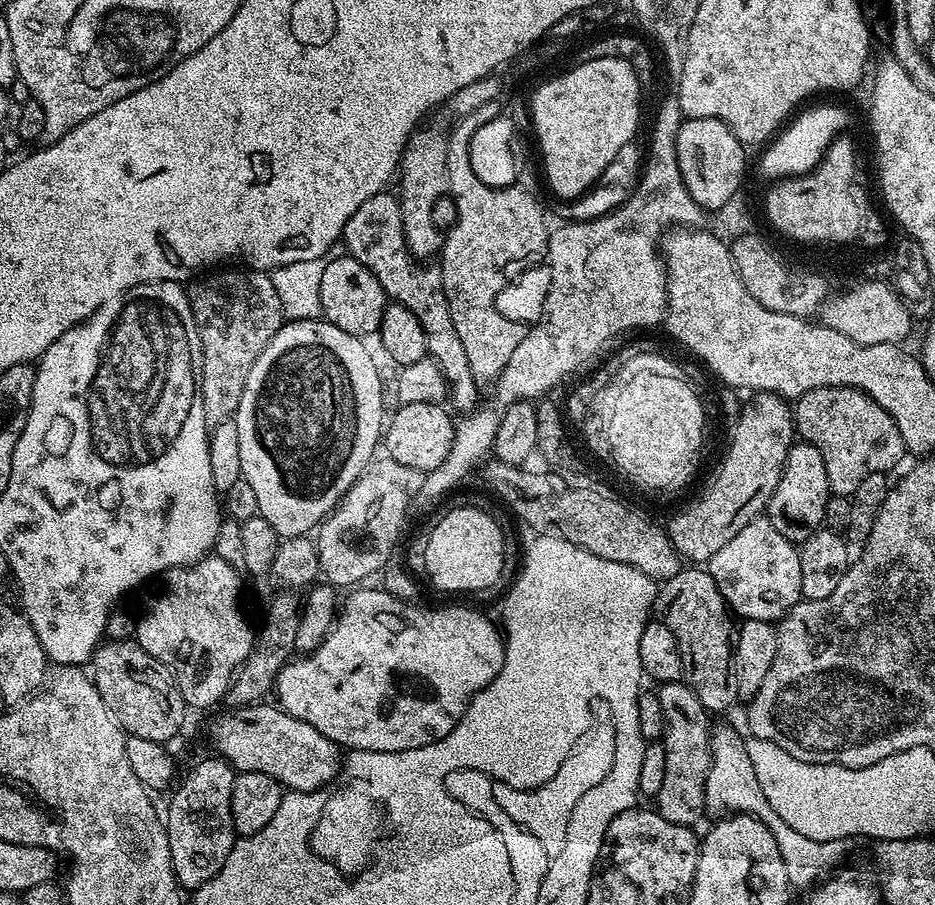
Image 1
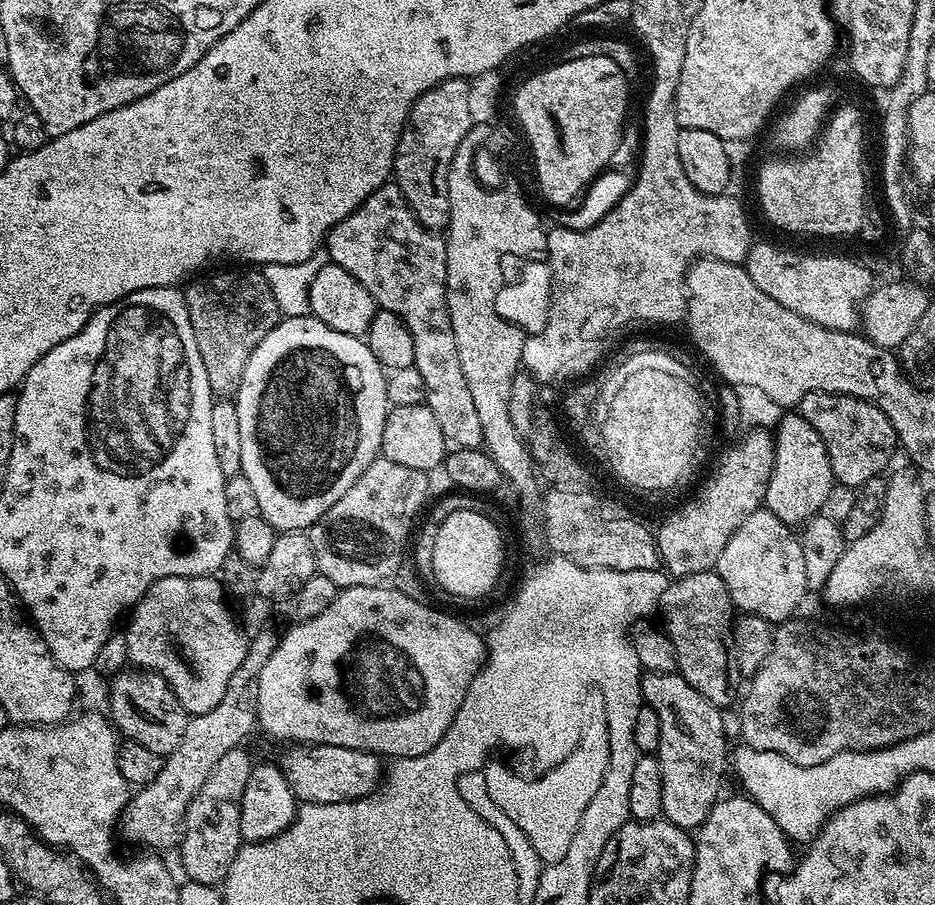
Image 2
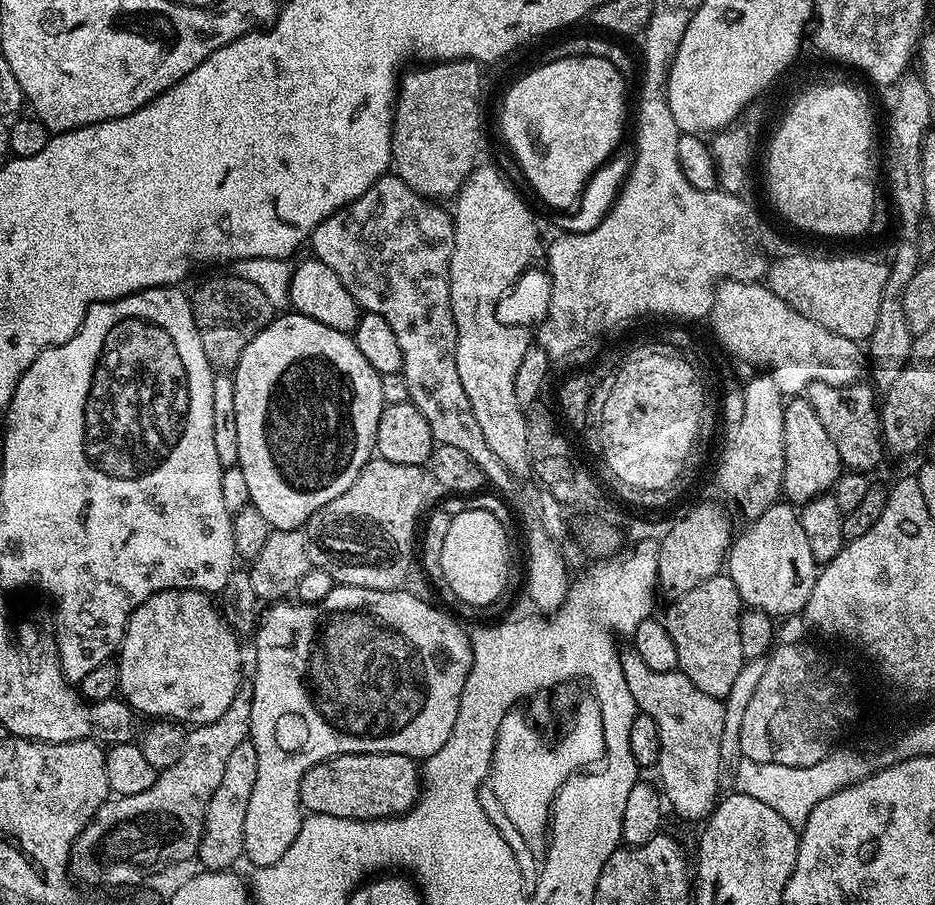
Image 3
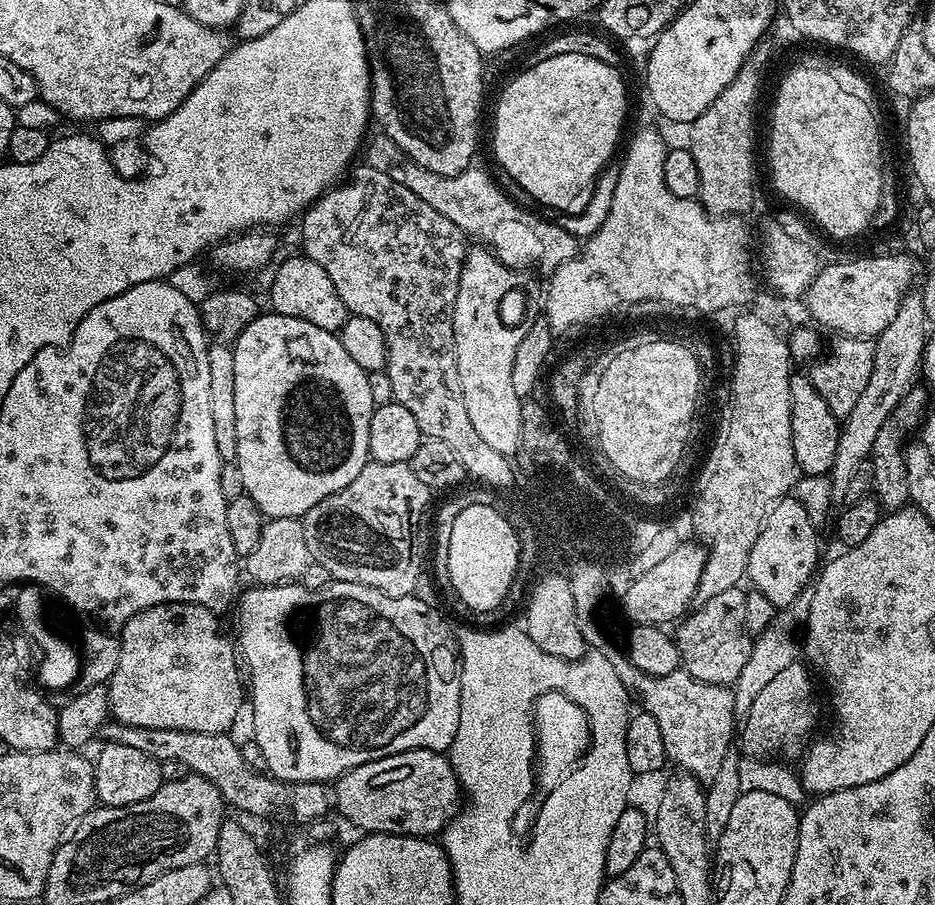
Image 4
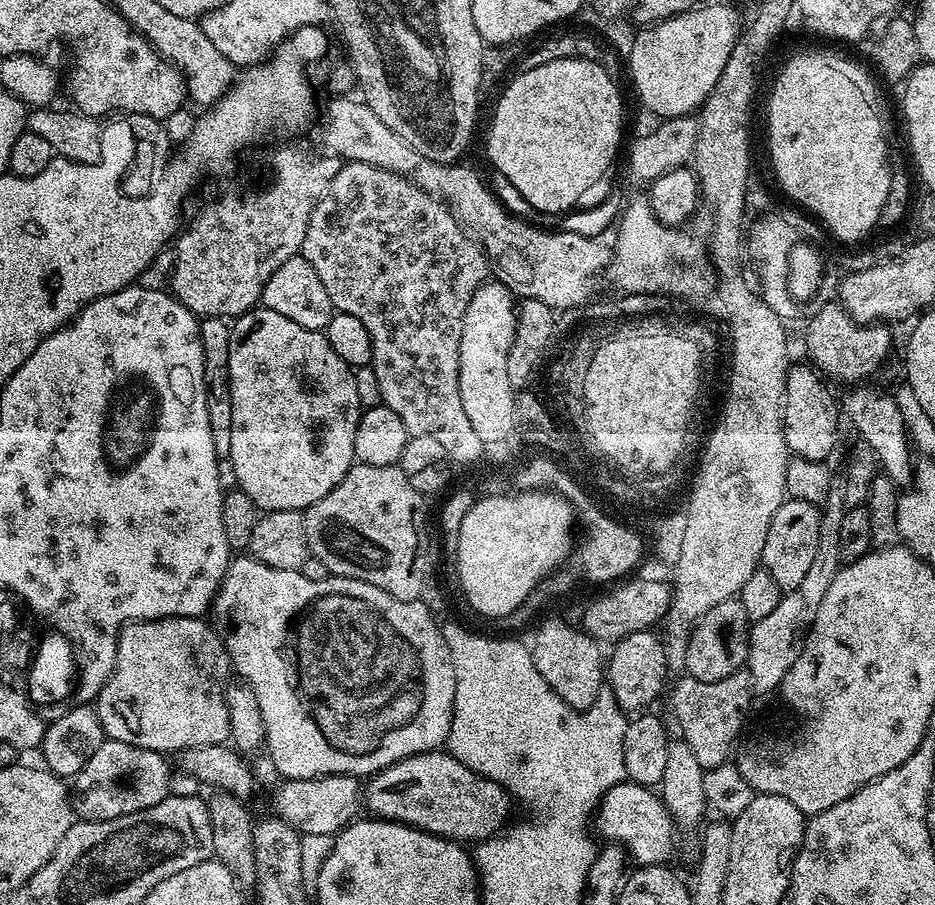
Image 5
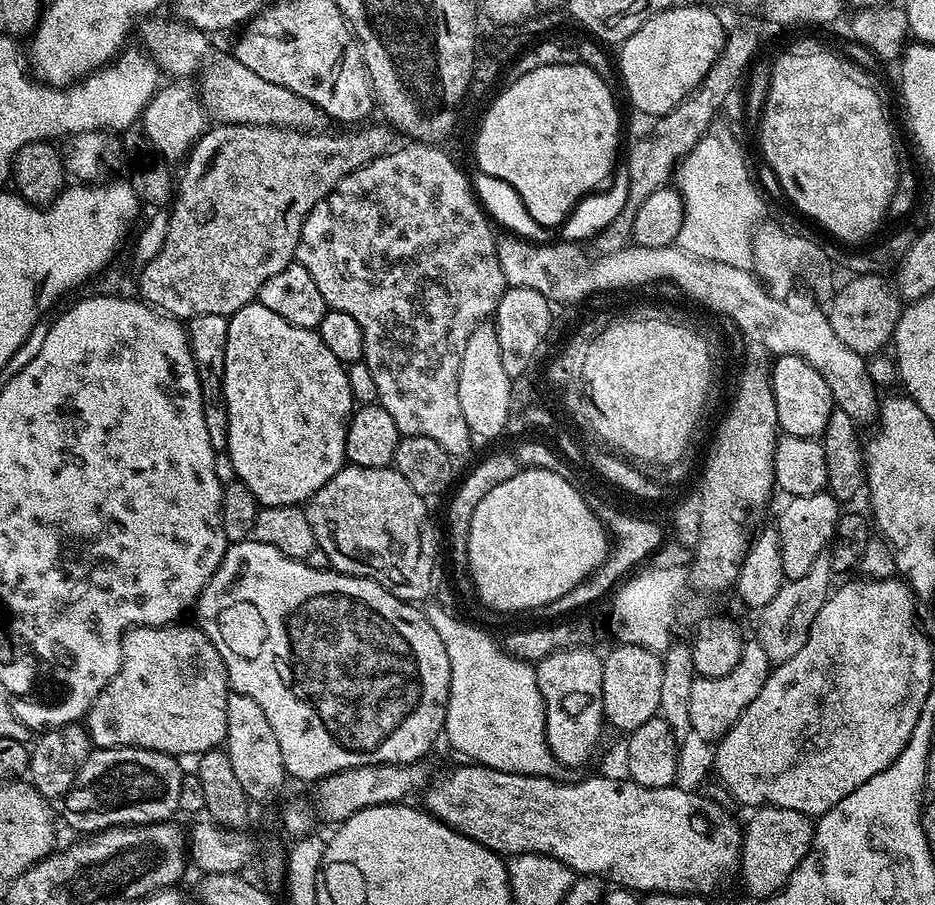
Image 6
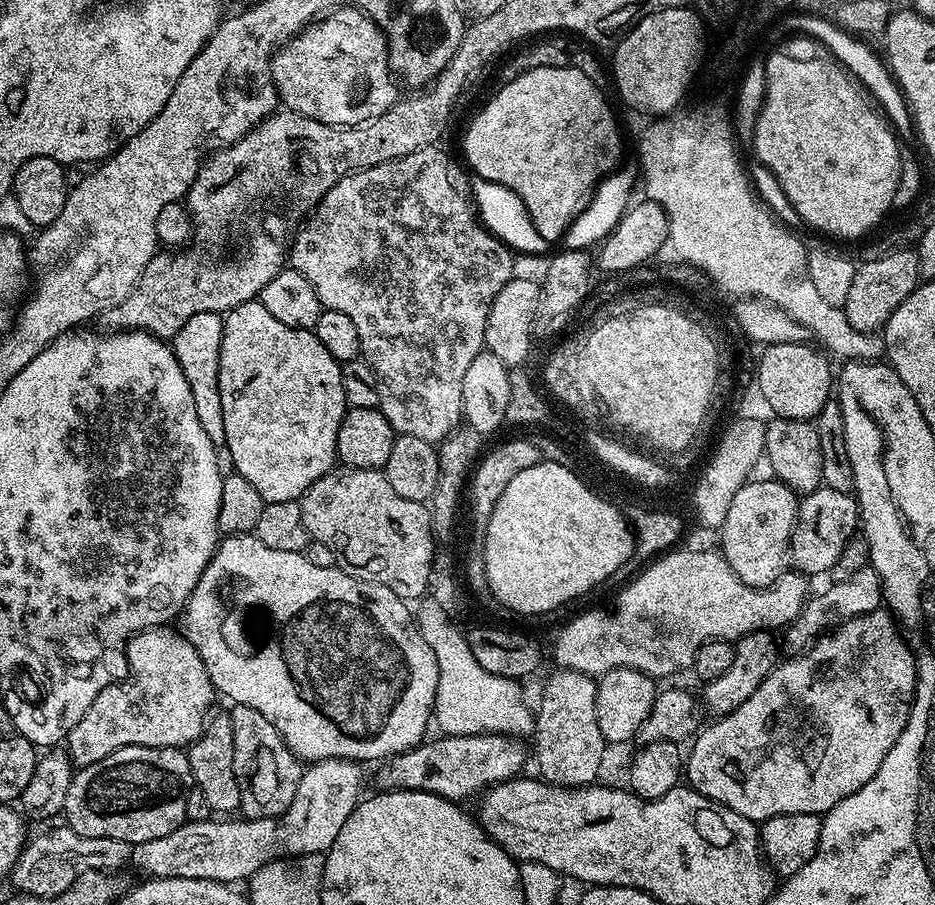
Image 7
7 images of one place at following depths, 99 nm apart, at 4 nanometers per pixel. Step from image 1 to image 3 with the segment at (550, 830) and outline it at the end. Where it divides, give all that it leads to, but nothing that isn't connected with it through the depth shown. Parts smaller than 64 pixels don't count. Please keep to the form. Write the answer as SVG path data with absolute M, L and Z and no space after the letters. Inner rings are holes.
M584 700L584 704L576 708L576 716L572 716L572 724L568 724L568 732L564 732L561 738L546 739L536 732L528 732L528 738L525 738L520 716L508 716L508 720L504 720L504 728L500 728L500 736L492 751L492 769L486 780L494 794L498 794L498 803L506 818L510 818L510 823L518 829L518 834L522 834L526 846L530 846L532 857L540 860L547 855L548 818L552 815L555 798L562 785L572 778L573 772L584 766L597 765L604 752L602 714L596 700Z

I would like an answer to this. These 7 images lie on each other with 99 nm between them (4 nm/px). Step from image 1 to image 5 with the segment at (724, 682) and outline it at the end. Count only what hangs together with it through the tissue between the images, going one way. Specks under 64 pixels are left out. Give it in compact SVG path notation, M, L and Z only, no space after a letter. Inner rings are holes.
M738 598L718 602L714 610L696 624L690 634L690 646L686 650L686 672L698 682L718 682L741 671L748 662L748 638L750 621L746 606Z

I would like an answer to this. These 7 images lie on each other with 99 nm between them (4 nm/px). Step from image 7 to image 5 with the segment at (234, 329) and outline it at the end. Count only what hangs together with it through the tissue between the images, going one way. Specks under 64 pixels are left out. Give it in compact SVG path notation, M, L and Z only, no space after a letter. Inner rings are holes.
M263 306L251 308L235 317L231 325L230 334L230 362L228 363L228 389L232 399L232 421L230 422L230 454L227 459L234 462L234 474L239 491L245 492L256 504L261 513L274 510L294 510L299 512L309 508L318 498L326 498L338 482L352 468L356 455L354 454L354 430L360 421L362 411L358 402L358 389L354 386L355 371L348 367L334 350L330 350L330 342L324 337L323 332L306 330L306 326L298 326L298 322L290 322L290 318L282 314L274 314L274 310Z

